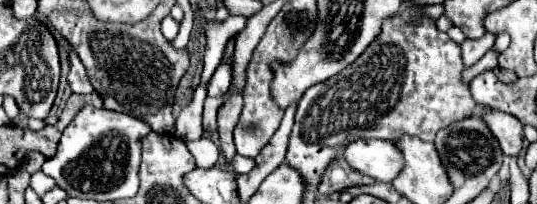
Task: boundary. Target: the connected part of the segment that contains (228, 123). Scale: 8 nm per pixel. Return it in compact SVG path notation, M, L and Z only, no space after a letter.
M241 95L233 97L229 103L225 103L225 107L219 111L217 115L217 123L219 123L219 143L221 143L221 151L223 157L229 165L229 171L239 177L239 173L231 167L231 159L235 157L235 145L233 145L233 129L239 121L239 113L241 113Z

